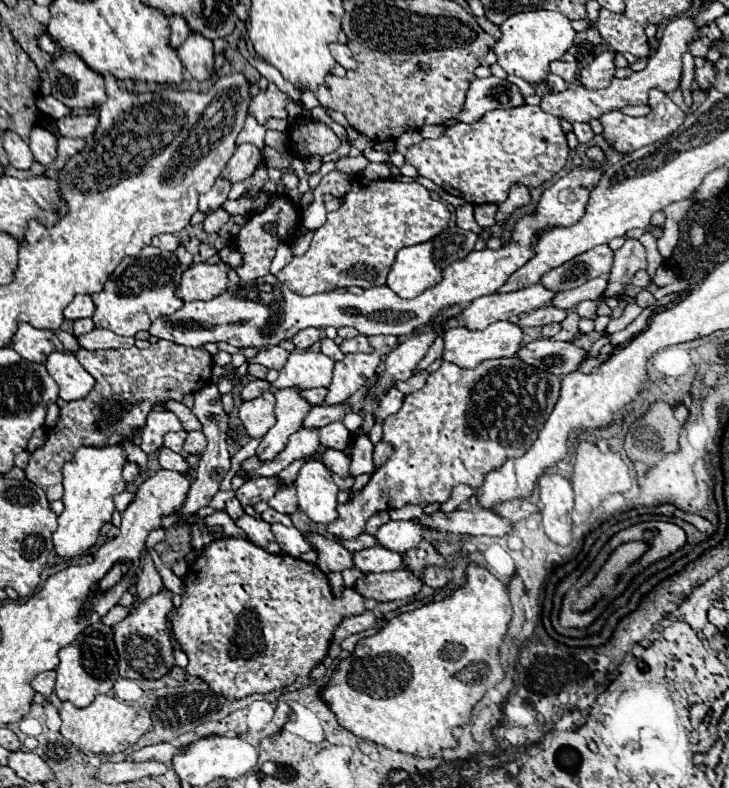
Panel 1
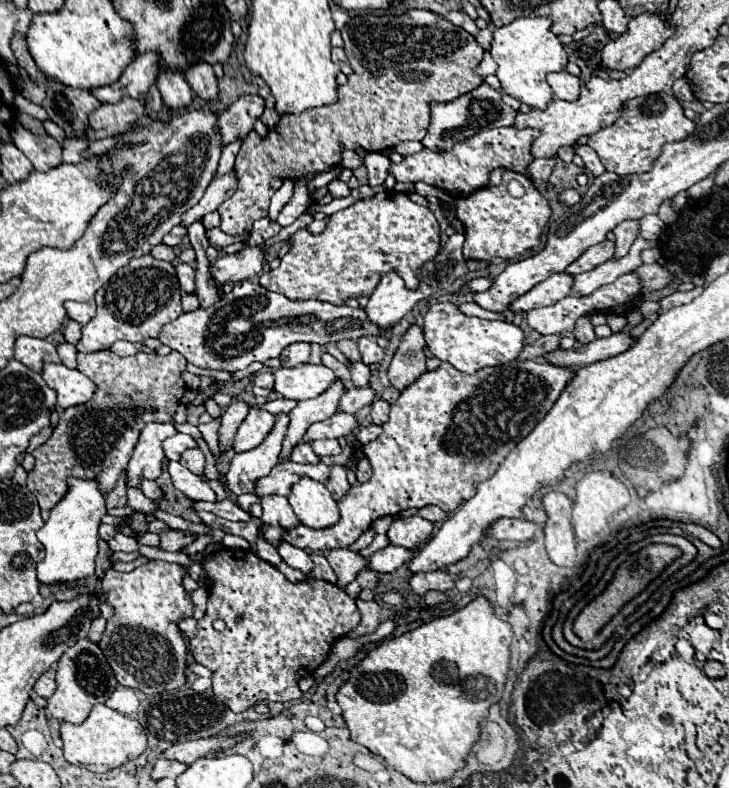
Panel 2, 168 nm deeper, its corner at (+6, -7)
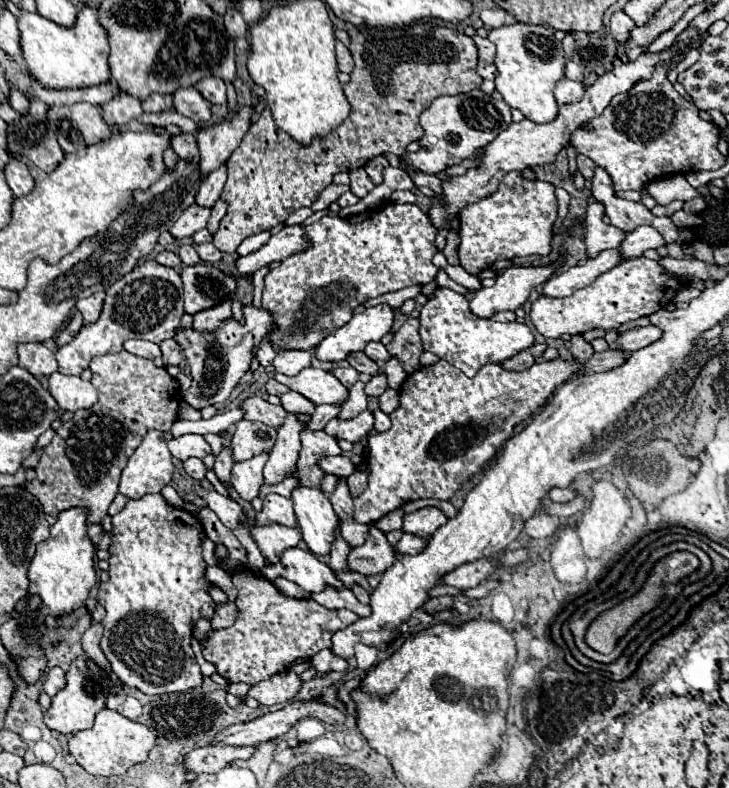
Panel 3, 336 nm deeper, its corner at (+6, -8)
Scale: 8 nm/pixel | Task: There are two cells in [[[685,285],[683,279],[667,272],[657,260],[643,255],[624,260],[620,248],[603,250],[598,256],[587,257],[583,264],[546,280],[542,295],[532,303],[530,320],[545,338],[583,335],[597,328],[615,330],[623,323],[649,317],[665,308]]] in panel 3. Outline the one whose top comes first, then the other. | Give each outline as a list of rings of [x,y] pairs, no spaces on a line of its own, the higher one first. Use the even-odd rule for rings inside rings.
[[[620,248],[603,250],[598,256],[587,257],[583,264],[570,267],[554,278],[546,280],[543,285],[542,296],[563,298],[571,296],[576,290],[593,283],[600,274],[611,271],[620,262],[624,262]]]
[[[641,255],[620,262],[611,271],[600,274],[593,283],[576,290],[571,296],[539,296],[532,303],[530,320],[545,338],[560,339],[563,334],[583,335],[584,332],[597,328],[604,331],[615,330],[623,323],[643,316],[649,317],[665,308],[685,285],[683,279],[667,272],[660,262]]]

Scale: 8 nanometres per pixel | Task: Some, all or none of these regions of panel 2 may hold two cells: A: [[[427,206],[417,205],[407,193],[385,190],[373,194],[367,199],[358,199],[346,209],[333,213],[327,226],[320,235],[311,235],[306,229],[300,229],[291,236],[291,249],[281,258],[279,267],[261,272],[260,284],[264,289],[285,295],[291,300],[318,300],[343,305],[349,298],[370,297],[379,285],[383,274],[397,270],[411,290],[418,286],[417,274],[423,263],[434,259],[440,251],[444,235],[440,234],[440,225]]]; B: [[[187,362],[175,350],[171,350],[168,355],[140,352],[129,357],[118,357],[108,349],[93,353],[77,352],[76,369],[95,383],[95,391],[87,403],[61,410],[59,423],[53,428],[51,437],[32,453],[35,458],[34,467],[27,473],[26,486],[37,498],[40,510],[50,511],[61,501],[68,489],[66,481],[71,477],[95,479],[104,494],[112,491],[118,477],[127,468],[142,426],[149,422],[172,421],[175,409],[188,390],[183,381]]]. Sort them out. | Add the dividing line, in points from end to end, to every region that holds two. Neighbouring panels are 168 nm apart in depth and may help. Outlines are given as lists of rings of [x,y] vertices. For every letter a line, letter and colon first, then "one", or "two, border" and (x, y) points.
A: one
B: one

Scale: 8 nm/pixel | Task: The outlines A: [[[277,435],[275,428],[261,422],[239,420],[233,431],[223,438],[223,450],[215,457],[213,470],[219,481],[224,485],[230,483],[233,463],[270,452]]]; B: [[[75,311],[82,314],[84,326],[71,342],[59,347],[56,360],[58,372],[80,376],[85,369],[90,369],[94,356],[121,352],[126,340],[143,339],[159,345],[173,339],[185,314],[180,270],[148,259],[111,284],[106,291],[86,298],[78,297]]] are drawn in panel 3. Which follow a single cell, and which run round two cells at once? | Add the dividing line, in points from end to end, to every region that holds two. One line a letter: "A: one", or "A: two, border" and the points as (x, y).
A: two, border (231, 432), (229, 448), (231, 459), (234, 462)
B: two, border (106, 291), (99, 317), (93, 322), (84, 323)

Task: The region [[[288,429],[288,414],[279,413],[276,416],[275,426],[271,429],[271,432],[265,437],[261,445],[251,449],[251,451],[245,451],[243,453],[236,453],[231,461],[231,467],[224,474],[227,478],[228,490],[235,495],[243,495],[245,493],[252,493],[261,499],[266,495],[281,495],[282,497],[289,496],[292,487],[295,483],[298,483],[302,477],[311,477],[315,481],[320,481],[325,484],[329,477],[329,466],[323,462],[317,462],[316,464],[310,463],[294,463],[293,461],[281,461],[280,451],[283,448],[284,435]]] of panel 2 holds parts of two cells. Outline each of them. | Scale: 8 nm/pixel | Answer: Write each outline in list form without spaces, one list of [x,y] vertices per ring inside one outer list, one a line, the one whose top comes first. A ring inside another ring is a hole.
[[[279,413],[276,416],[275,426],[261,445],[251,451],[236,453],[231,461],[231,467],[227,474],[224,474],[231,493],[237,496],[252,493],[256,481],[266,477],[271,469],[280,463],[280,451],[287,429],[288,414]]]
[[[280,461],[266,477],[256,481],[252,494],[259,497],[259,499],[266,497],[266,495],[287,497],[291,493],[292,487],[302,477],[311,477],[311,479],[325,484],[329,477],[329,468],[323,462],[300,464],[293,461]]]

